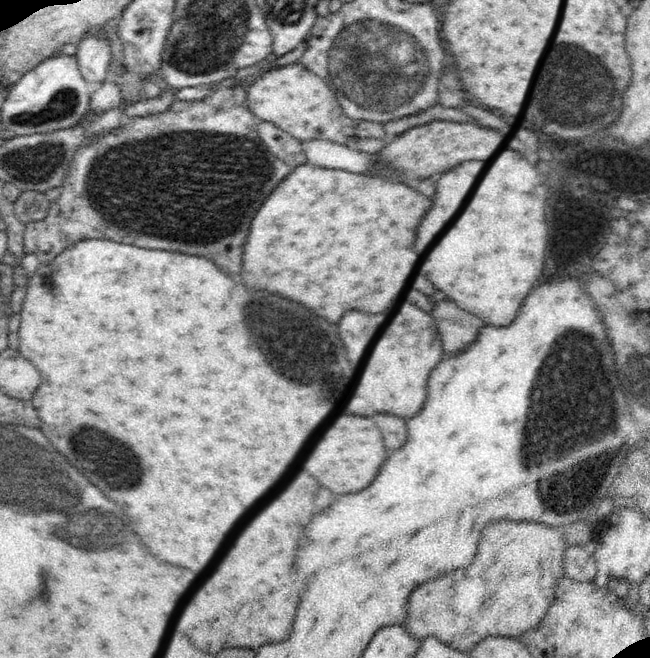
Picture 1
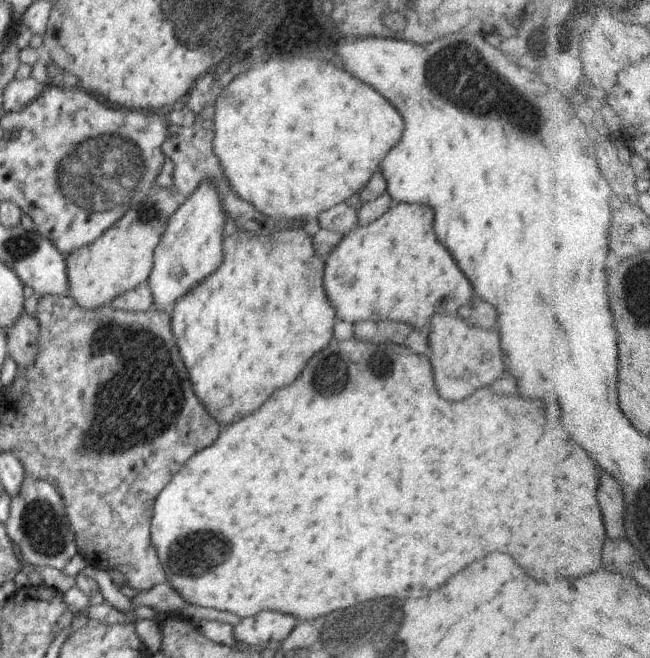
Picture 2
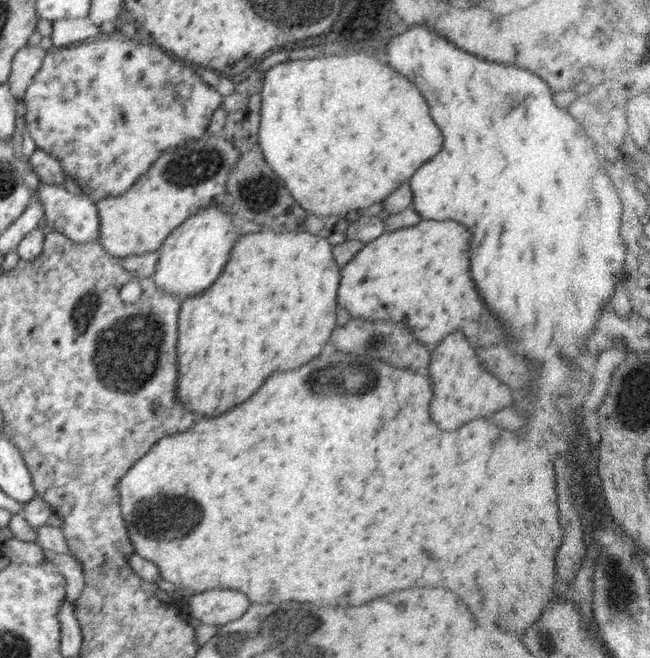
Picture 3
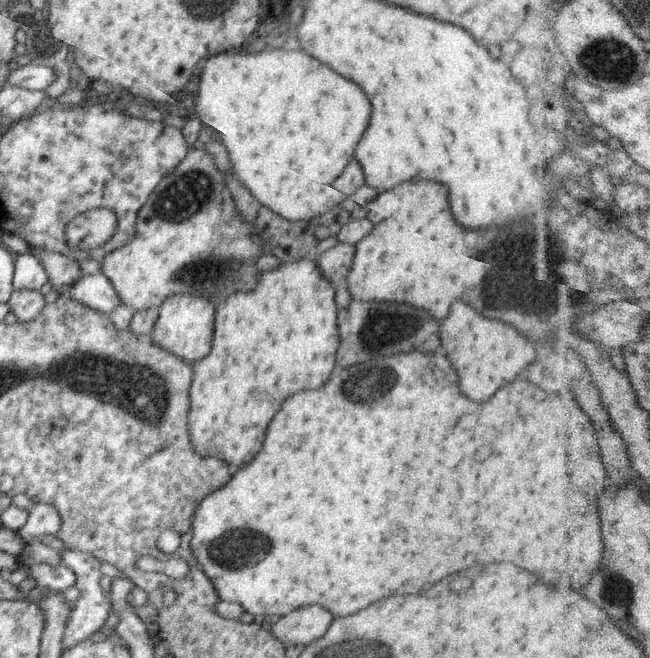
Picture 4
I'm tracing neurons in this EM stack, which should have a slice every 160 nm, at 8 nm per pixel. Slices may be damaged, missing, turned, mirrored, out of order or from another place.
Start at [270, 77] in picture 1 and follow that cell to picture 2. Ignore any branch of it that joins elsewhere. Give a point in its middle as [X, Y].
[122, 260]

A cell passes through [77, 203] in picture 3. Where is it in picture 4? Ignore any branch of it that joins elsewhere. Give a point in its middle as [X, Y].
[96, 292]

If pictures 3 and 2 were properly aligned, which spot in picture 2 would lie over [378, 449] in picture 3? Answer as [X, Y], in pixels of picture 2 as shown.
[404, 434]

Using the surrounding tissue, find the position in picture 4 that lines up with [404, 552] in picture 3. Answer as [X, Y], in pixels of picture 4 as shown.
[464, 533]

